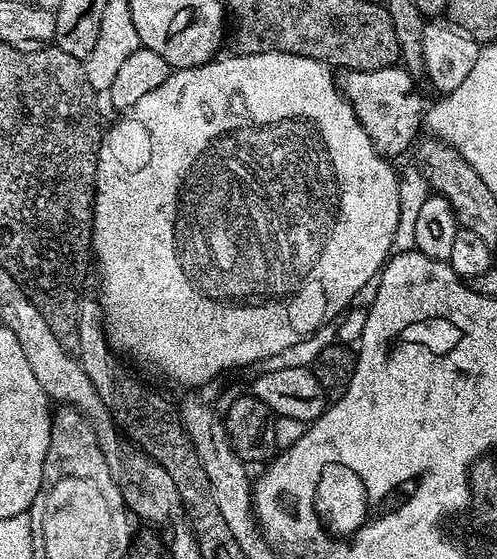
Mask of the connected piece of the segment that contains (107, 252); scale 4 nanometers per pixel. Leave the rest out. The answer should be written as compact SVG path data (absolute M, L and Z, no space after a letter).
M281 51L258 53L257 55L232 53L229 59L224 58L217 57L210 63L203 63L190 69L173 70L166 77L166 81L162 81L162 85L158 85L158 89L150 89L150 93L146 93L146 97L141 97L135 105L119 116L120 120L109 131L103 132L100 149L96 153L96 201L92 205L92 251L94 252L94 267L100 270L98 304L99 310L102 312L104 336L108 339L108 346L113 351L129 360L137 359L138 362L145 363L146 366L153 367L156 371L161 371L166 378L173 379L174 382L181 383L184 387L200 387L203 383L210 382L215 375L222 374L223 371L232 371L235 367L248 367L251 363L258 362L259 359L272 359L275 355L280 355L283 351L298 346L303 339L310 338L323 323L330 322L335 315L343 316L353 306L352 298L358 293L358 289L365 285L374 274L383 271L385 263L393 254L392 242L398 227L397 168L392 168L388 164L391 162L385 156L377 153L376 146L370 141L370 137L366 137L366 129L362 129L354 109L345 99L337 80L335 78L332 80L333 72L325 64L310 57L291 55Z

